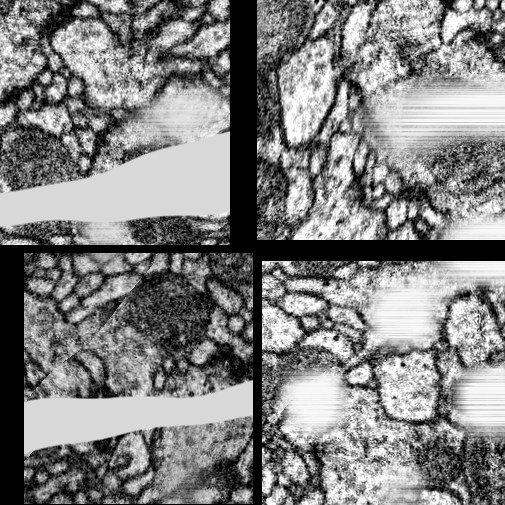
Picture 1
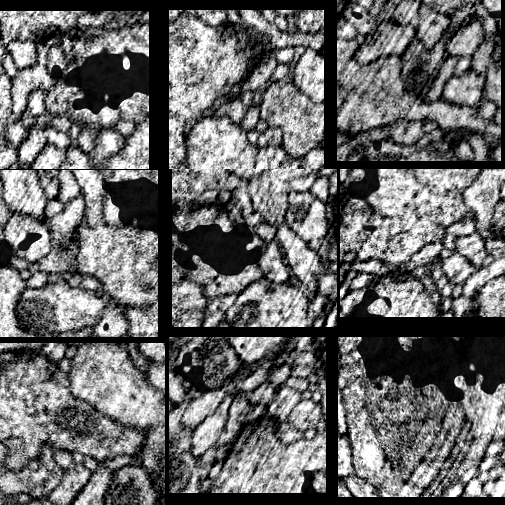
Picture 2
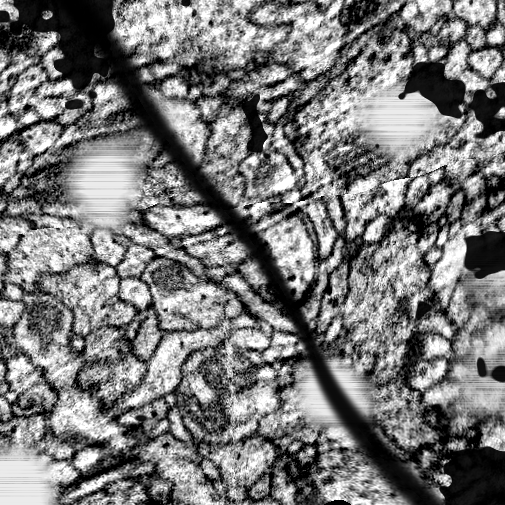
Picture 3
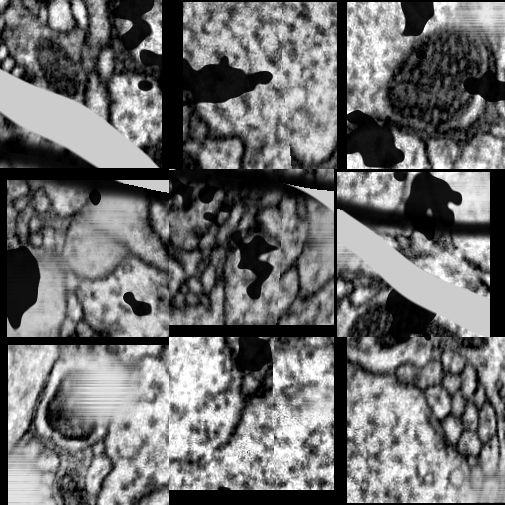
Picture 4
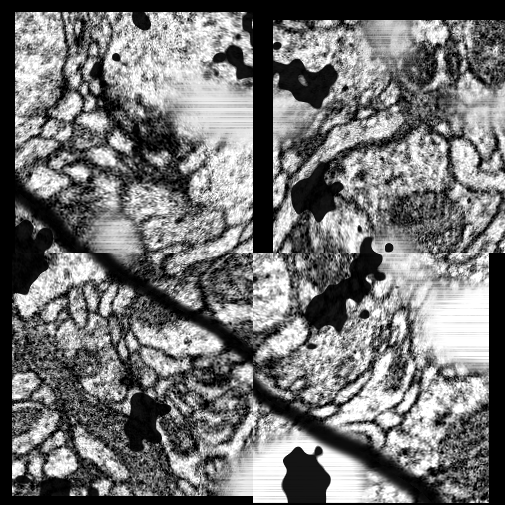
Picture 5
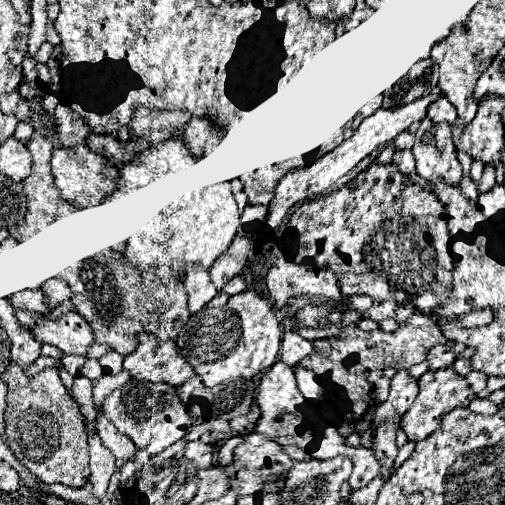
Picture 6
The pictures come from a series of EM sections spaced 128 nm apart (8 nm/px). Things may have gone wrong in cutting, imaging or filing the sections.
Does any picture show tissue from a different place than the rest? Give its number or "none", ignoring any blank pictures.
4

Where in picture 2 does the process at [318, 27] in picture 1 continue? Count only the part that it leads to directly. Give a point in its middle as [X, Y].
[272, 264]

